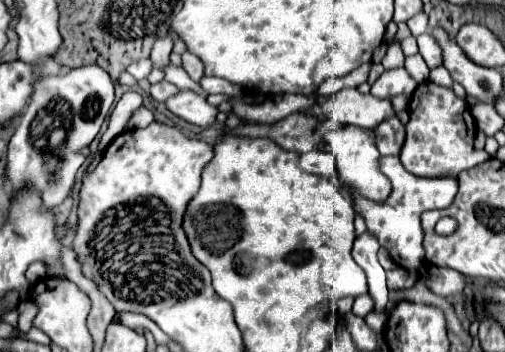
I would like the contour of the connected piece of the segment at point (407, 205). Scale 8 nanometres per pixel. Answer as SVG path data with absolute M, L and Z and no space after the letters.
M389 164L389 180L393 184L393 192L389 196L389 204L385 210L385 202L377 204L365 200L365 222L367 230L373 232L383 248L389 250L391 258L397 266L405 270L425 268L425 248L423 248L423 230L421 230L421 214L431 208L445 208L453 204L457 196L457 178L455 176L439 176L439 178L421 178L409 174L403 164Z

